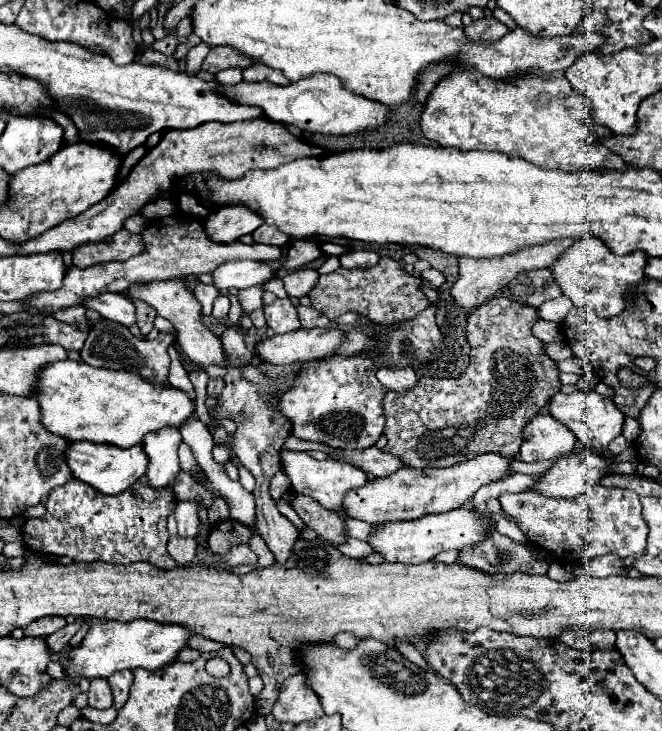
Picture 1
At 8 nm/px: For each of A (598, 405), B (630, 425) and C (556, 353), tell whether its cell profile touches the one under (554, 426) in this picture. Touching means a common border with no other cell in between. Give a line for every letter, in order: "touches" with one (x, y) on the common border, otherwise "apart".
A: touches (565, 425)
B: apart
C: apart

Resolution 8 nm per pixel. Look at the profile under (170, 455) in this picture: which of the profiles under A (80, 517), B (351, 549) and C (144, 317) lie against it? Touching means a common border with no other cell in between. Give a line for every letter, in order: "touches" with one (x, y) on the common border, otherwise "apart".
A: touches (153, 488)
B: apart
C: apart

